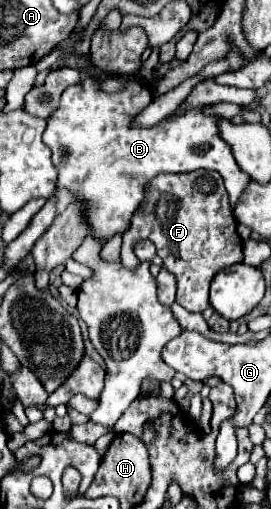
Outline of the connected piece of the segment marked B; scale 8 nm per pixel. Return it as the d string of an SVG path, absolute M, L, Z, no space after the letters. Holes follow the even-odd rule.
M91 64L91 68L97 72L97 76L87 74L85 70L79 70L81 82L67 86L65 92L61 94L59 106L55 112L47 118L47 128L43 132L43 142L51 148L53 152L53 164L59 172L57 186L67 188L73 194L73 202L81 206L85 222L95 236L99 244L109 242L115 234L125 234L127 228L131 226L133 214L139 210L143 196L145 196L145 186L143 182L151 182L155 176L165 174L165 172L193 172L199 168L207 170L217 170L225 178L225 186L229 192L229 204L235 208L239 196L243 194L245 186L249 184L249 176L239 170L231 146L219 138L219 116L217 114L205 114L201 106L195 106L183 114L169 116L161 120L159 124L151 128L133 128L135 114L143 112L147 104L153 100L153 92L147 84L135 80L129 74L119 74L119 76L109 76L101 72L97 66ZM105 78L119 78L125 82L125 88L119 92L105 92L101 88Z

